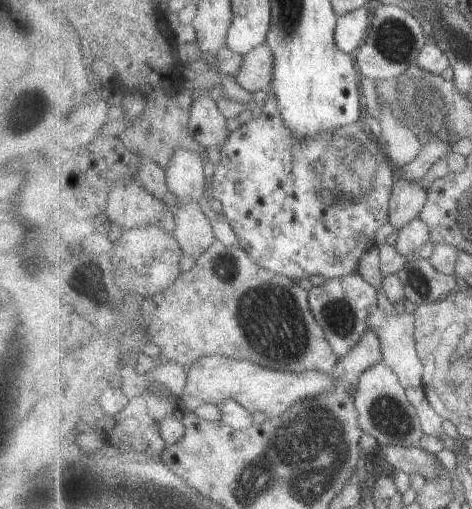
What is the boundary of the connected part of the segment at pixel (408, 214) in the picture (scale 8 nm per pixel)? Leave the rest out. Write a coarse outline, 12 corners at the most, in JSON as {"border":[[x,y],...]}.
{"border":[[400,177],[390,197],[397,230],[420,215],[428,190]]}

